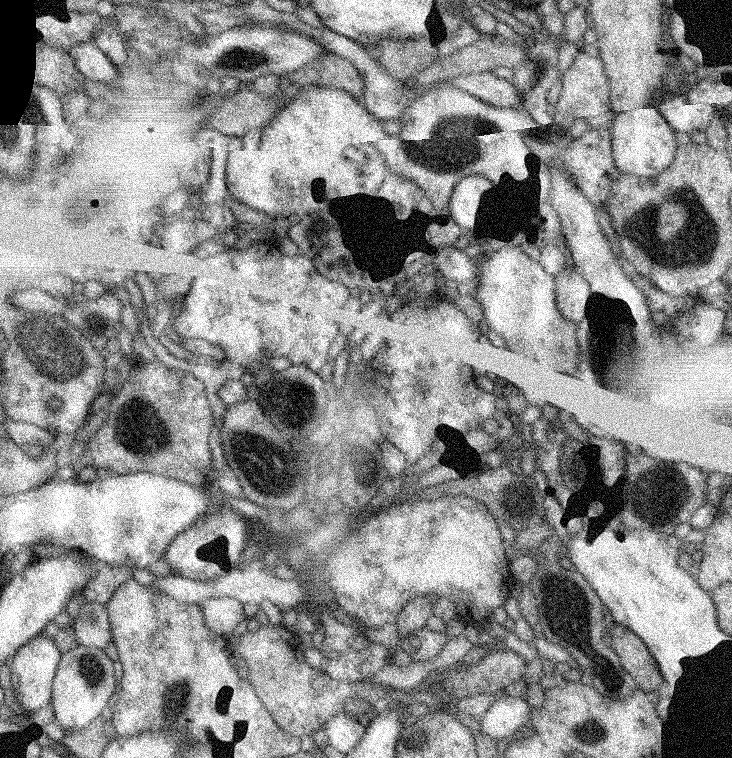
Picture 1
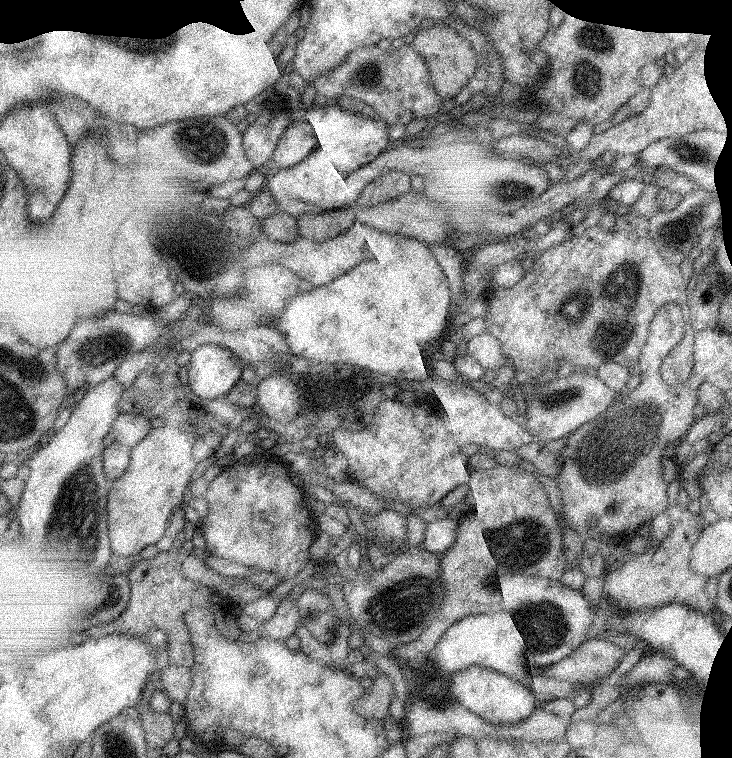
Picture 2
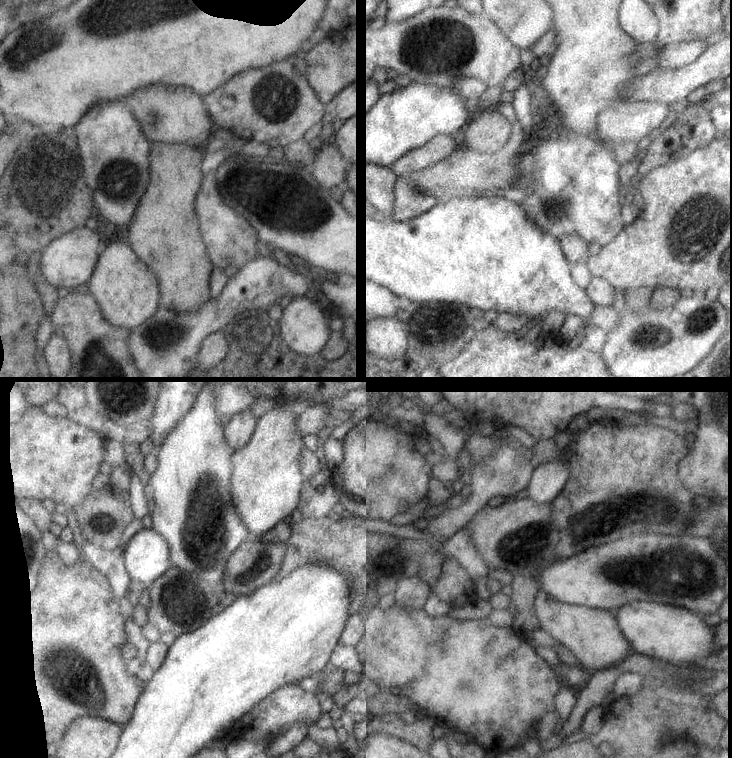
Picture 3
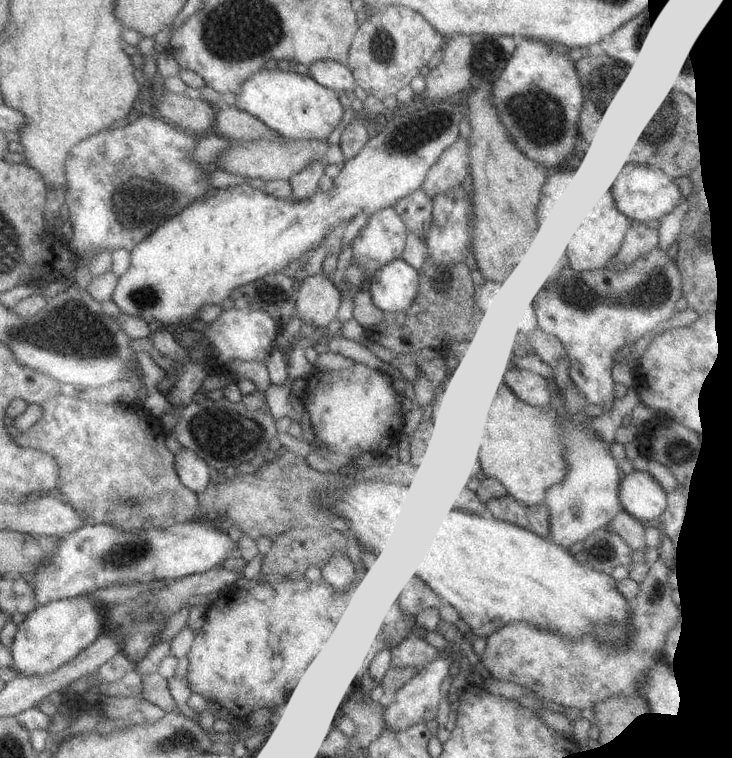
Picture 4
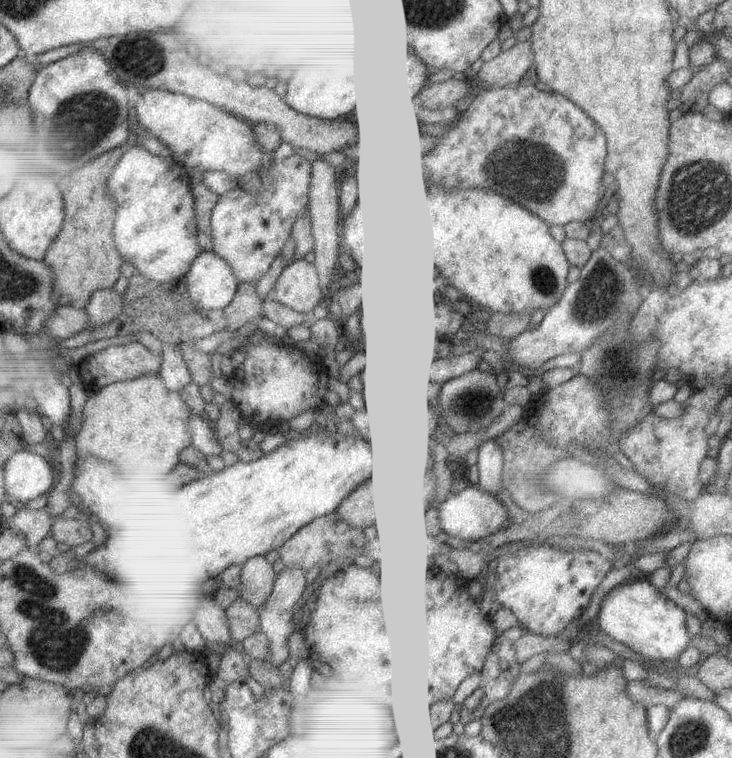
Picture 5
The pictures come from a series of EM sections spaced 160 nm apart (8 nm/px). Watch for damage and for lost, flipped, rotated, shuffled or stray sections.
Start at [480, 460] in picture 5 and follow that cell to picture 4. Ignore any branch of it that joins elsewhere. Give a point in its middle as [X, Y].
[194, 473]

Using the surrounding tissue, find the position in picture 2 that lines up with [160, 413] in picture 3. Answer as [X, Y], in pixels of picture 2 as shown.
[33, 436]

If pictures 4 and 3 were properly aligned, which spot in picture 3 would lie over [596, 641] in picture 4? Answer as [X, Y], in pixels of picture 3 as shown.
[203, 701]

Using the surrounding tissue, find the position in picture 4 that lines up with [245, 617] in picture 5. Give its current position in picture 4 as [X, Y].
[417, 646]

